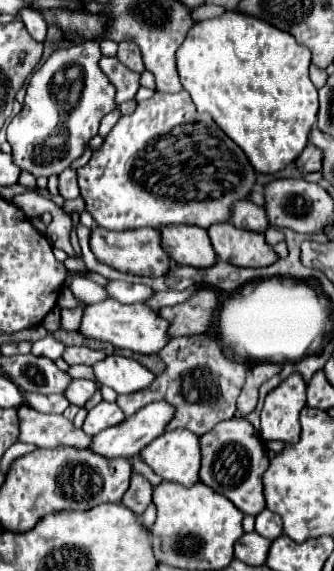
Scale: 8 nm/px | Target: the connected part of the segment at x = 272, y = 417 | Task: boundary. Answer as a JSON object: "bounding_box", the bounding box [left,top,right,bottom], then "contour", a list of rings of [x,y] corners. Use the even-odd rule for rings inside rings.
{"bounding_box":[261,373,305,443],"contour":[[[293,373],[279,387],[275,387],[263,405],[261,411],[261,433],[263,443],[299,441],[301,425],[299,411],[305,407],[305,381],[301,375]]]}

